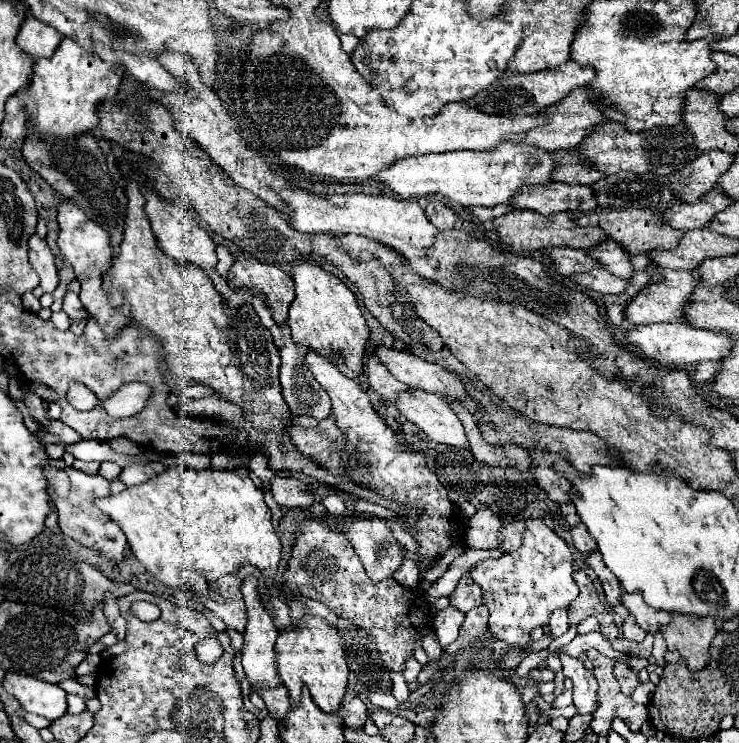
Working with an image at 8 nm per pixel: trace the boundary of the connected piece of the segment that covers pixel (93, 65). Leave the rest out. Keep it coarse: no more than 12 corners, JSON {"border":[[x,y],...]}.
{"border":[[75,40],[35,60],[21,90],[39,134],[97,126],[95,106],[117,94],[107,68]]}

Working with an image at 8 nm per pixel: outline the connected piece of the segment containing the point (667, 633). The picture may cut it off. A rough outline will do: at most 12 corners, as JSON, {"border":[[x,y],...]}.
{"border":[[671,614],[661,626],[669,650],[689,670],[709,660],[713,618]]}

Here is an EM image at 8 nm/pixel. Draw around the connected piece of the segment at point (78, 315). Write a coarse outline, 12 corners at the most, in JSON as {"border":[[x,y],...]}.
{"border":[[79,282],[67,286],[63,312],[73,334],[85,328],[87,310],[79,300]]}

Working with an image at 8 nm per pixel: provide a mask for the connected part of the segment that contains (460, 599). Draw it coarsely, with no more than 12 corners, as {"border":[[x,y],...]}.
{"border":[[465,574],[449,598],[461,612],[481,604],[481,588]]}

